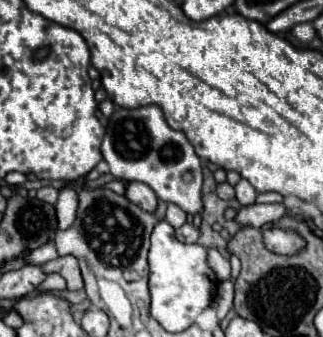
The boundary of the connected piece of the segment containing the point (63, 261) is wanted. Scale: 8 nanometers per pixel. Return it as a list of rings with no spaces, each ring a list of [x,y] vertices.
[[[71,255],[57,257],[53,263],[43,263],[39,267],[41,267],[43,273],[59,273],[67,281],[67,289],[69,291],[83,289],[83,279],[81,279],[79,265],[77,265],[75,257],[71,257]]]

